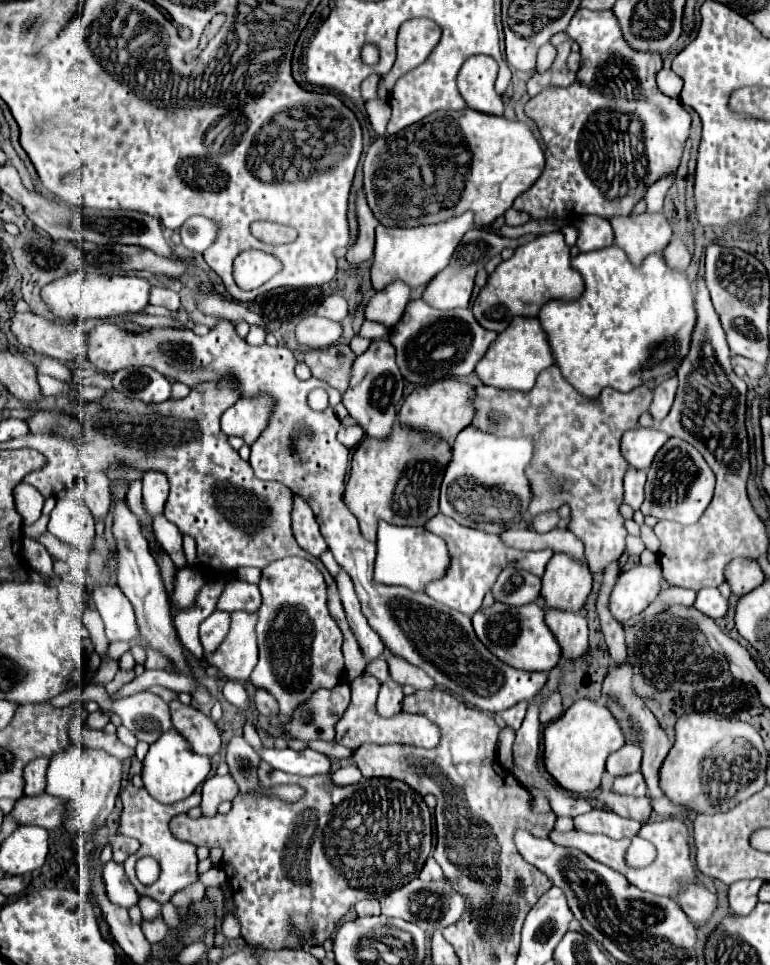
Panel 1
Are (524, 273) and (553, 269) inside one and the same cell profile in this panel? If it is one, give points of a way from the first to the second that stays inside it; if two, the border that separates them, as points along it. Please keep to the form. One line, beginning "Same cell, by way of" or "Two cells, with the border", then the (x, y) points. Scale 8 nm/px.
Same cell, by way of (539, 268)

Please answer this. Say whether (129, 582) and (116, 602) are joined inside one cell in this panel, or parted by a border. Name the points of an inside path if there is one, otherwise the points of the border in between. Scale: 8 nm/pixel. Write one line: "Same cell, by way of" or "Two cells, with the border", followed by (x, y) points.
Two cells, with the border (110, 643), (131, 641), (136, 639), (139, 633), (134, 608), (118, 587)

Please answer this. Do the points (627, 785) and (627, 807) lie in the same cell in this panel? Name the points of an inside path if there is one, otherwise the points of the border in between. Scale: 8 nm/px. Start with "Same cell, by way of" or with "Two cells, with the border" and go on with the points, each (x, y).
Two cells, with the border (606, 789), (608, 791), (611, 791), (612, 793), (615, 793), (616, 795), (648, 797)

